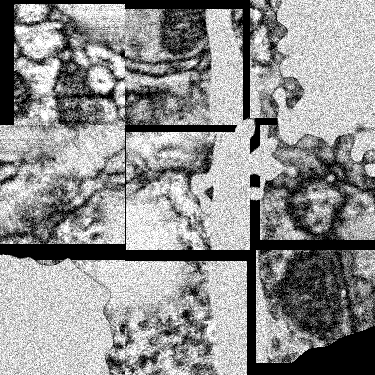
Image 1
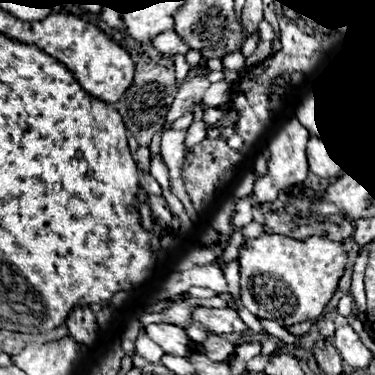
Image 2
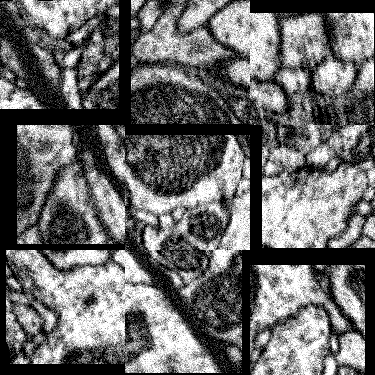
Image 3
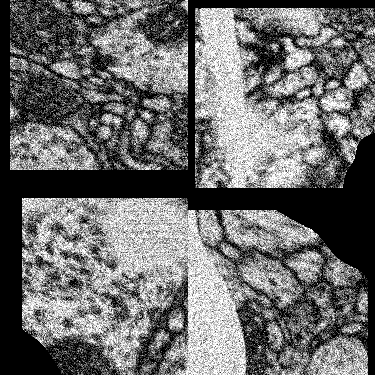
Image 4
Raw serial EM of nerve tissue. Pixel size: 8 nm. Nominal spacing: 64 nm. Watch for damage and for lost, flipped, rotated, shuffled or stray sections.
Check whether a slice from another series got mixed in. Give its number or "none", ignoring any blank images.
3

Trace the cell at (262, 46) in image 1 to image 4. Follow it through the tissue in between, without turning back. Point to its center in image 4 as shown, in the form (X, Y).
(306, 76)

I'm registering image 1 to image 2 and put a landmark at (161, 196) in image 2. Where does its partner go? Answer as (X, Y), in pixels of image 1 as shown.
(109, 170)

